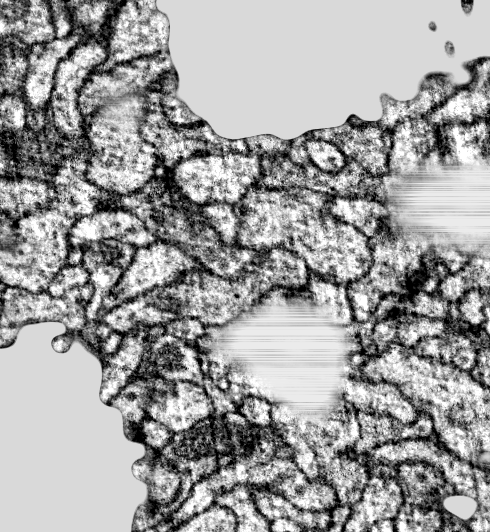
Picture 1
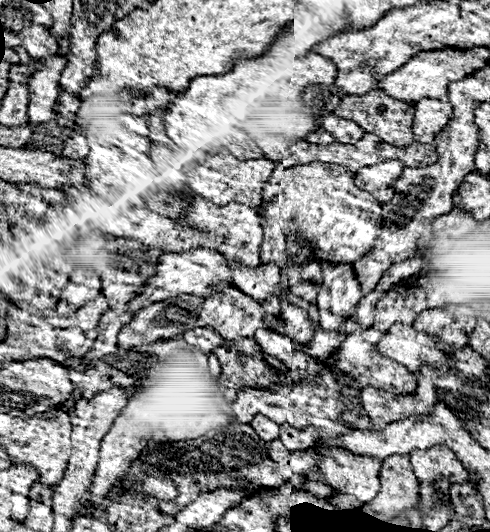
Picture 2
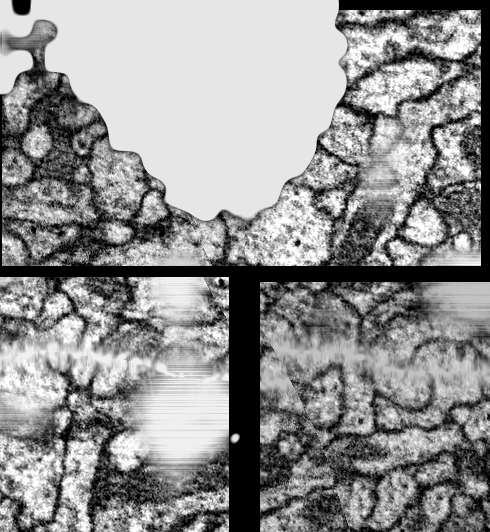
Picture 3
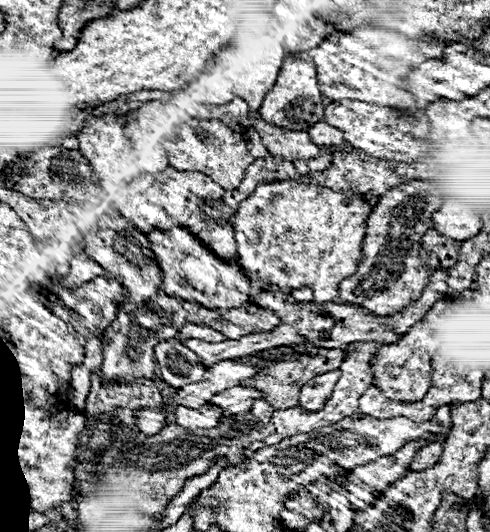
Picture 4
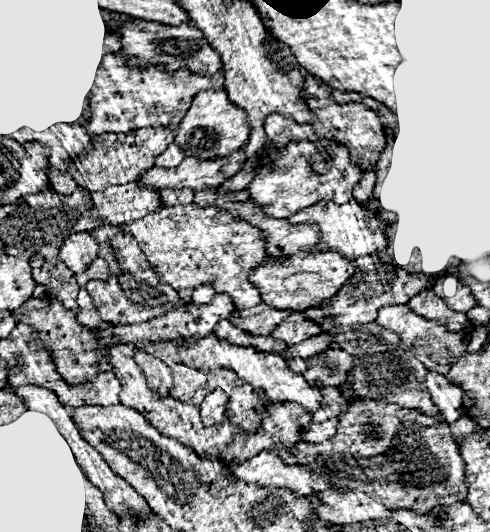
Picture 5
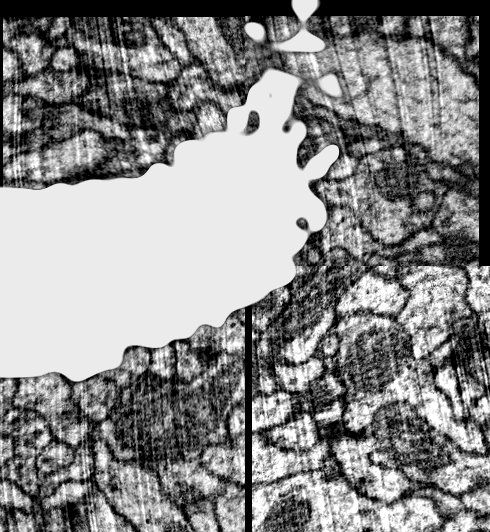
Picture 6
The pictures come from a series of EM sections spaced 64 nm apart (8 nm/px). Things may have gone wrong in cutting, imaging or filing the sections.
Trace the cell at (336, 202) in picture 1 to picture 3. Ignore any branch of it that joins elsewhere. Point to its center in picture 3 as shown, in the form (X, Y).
(335, 201)

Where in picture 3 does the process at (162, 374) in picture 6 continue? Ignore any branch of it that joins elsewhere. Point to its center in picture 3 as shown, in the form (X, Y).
(322, 406)

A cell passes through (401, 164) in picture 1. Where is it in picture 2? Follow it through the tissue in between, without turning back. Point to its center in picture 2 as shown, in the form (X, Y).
(433, 114)

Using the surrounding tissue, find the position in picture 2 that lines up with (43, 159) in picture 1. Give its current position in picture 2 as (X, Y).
(39, 158)

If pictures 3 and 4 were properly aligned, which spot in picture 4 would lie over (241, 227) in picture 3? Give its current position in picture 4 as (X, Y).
(256, 226)

